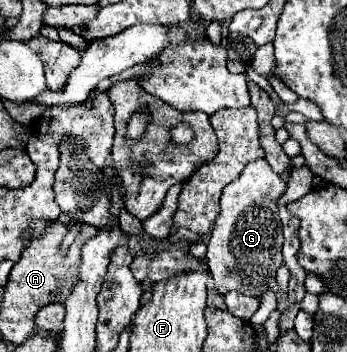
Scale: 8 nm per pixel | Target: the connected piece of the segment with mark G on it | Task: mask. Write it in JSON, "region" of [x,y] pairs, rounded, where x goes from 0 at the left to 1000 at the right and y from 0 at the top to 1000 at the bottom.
{"region":[[[764,449],[718,466],[695,500],[648,528],[637,597],[597,693],[597,756],[625,835],[648,841],[654,830],[683,824],[706,841],[752,847],[781,818],[798,767],[816,750],[816,642],[798,608],[798,568],[821,534],[821,506],[787,489]]]}

